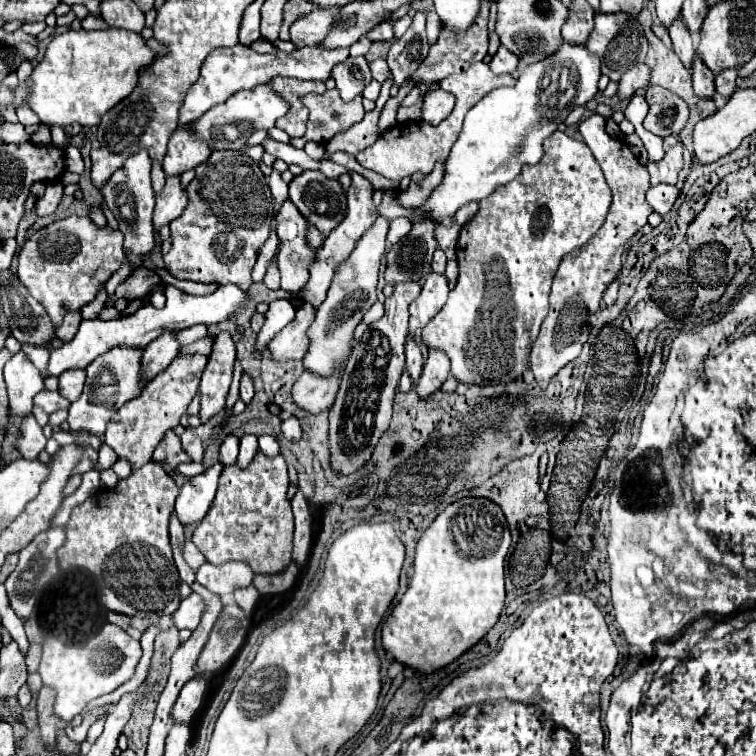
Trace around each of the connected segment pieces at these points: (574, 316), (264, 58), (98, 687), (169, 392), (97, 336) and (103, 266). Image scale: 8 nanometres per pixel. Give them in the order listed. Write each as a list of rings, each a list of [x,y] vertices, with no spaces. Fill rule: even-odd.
[[[598,113],[586,117],[580,121],[580,133],[586,141],[586,145],[592,149],[596,161],[600,163],[604,177],[612,189],[614,201],[608,211],[604,227],[590,239],[590,243],[582,245],[578,251],[572,251],[566,255],[556,271],[552,293],[550,293],[550,313],[542,321],[540,333],[532,345],[530,363],[536,383],[546,389],[550,379],[570,361],[574,361],[584,343],[588,341],[588,317],[590,313],[596,313],[600,309],[602,295],[606,287],[618,277],[622,269],[622,255],[626,253],[626,243],[632,235],[640,231],[648,223],[650,213],[654,211],[646,203],[646,191],[650,189],[650,175],[644,165],[638,163],[638,159],[632,155],[630,147],[624,141],[612,139],[604,129],[604,117]]]
[[[238,43],[234,47],[218,47],[210,51],[206,61],[202,63],[200,79],[194,83],[194,87],[188,91],[182,111],[180,111],[180,125],[192,123],[200,119],[210,107],[224,103],[228,97],[232,97],[240,89],[250,89],[260,83],[268,83],[270,79],[282,75],[282,77],[296,77],[296,79],[320,79],[326,81],[332,73],[332,67],[342,63],[348,57],[348,49],[330,49],[320,51],[320,47],[306,47],[296,49],[292,53],[274,51],[274,53],[256,53],[250,47]]]
[[[104,625],[98,635],[88,639],[86,643],[66,643],[62,637],[48,637],[42,651],[40,661],[40,677],[44,685],[50,685],[56,691],[54,713],[70,723],[74,715],[78,715],[92,699],[112,693],[122,683],[126,683],[142,657],[140,641],[132,639],[126,631],[116,625]]]
[[[182,353],[178,355],[164,371],[160,371],[144,389],[144,395],[128,401],[118,411],[118,423],[110,423],[104,435],[104,443],[110,445],[118,457],[126,457],[132,463],[132,469],[146,465],[152,459],[154,449],[164,439],[166,431],[174,429],[180,423],[180,417],[186,413],[190,401],[198,393],[198,381],[208,363],[208,355],[200,353]]]
[[[234,285],[218,287],[212,295],[204,295],[204,297],[182,293],[176,287],[166,287],[166,297],[168,297],[168,301],[166,301],[164,309],[154,309],[152,305],[144,305],[134,315],[128,315],[122,319],[82,321],[76,337],[70,343],[62,345],[60,349],[52,349],[50,369],[48,369],[50,375],[60,375],[66,369],[84,369],[90,361],[94,361],[98,355],[106,353],[110,347],[116,347],[116,345],[146,347],[150,341],[154,341],[158,335],[162,335],[162,331],[182,331],[196,323],[204,323],[204,325],[220,323],[220,321],[228,319],[230,315],[234,315],[238,305],[246,303],[246,293]]]
[[[70,215],[62,221],[50,223],[26,239],[18,257],[18,277],[30,295],[44,305],[52,325],[60,327],[64,315],[94,301],[104,283],[126,261],[122,241],[124,237],[118,229],[96,227],[90,217]]]

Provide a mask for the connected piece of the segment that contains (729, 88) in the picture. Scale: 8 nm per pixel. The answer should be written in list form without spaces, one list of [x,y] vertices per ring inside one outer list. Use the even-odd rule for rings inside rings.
[[[726,69],[726,71],[718,73],[716,75],[716,91],[724,97],[730,97],[736,91],[736,79],[738,79],[736,69]]]

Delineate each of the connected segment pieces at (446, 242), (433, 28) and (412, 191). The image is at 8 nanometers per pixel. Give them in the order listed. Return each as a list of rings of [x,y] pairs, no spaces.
[[[454,223],[454,227],[450,231],[446,231],[446,227],[436,227],[434,229],[434,239],[438,241],[438,247],[442,251],[446,251],[446,249],[452,249],[456,245],[458,233],[460,233],[460,225],[458,223]]]
[[[428,11],[428,15],[426,15],[426,33],[428,33],[428,43],[434,45],[438,33],[440,33],[440,19],[438,19],[436,11]]]
[[[438,163],[438,167],[434,167],[434,171],[430,175],[426,175],[422,181],[418,183],[410,183],[404,191],[404,195],[400,195],[400,191],[396,193],[396,201],[406,207],[406,209],[412,209],[412,207],[418,207],[418,203],[426,203],[426,199],[430,197],[430,193],[434,191],[434,187],[442,181],[442,175],[444,175],[444,165]]]

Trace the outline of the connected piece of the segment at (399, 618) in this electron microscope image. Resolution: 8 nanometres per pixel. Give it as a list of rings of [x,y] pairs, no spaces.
[[[464,497],[448,505],[418,541],[414,577],[408,585],[408,591],[382,625],[384,651],[404,667],[410,667],[422,675],[430,675],[474,647],[496,625],[504,607],[504,559],[508,549],[510,531],[504,513],[496,503],[478,497]]]

